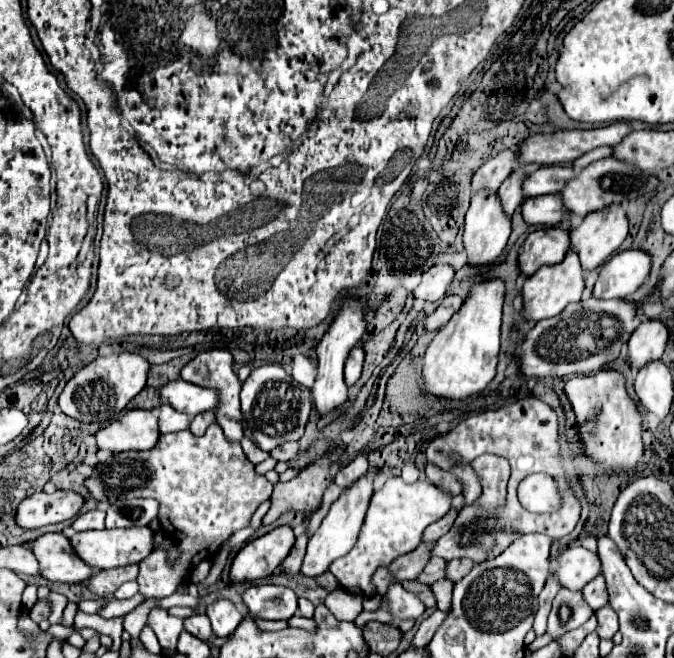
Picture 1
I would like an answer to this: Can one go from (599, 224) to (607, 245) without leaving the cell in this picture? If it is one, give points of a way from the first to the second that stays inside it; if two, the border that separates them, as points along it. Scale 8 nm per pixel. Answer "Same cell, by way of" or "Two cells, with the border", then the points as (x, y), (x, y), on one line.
Same cell, by way of (602, 236)

